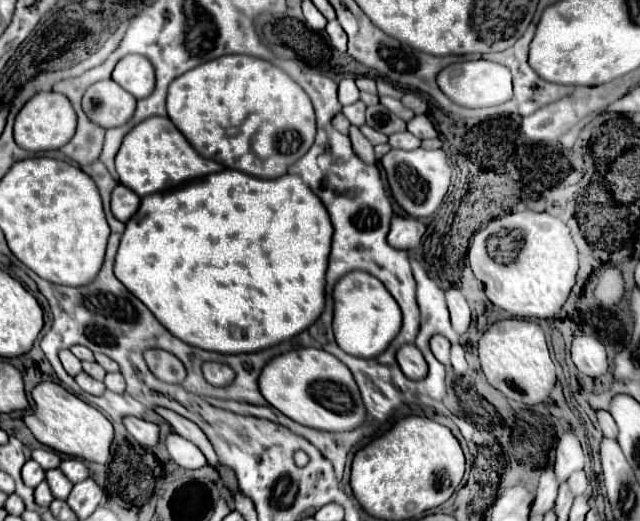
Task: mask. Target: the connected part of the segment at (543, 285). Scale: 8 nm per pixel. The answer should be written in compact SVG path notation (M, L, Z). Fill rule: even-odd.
M535 211L517 213L515 219L513 215L503 219L493 219L483 231L479 231L473 237L473 243L467 251L467 259L475 277L485 285L485 293L491 299L491 303L509 311L515 317L525 317L525 319L557 317L571 295L571 289L575 285L575 275L579 269L577 247L573 243L569 227L561 219L549 213L535 213ZM501 227L515 227L523 231L523 249L519 257L509 265L495 263L485 247L489 239L489 229L501 229Z

